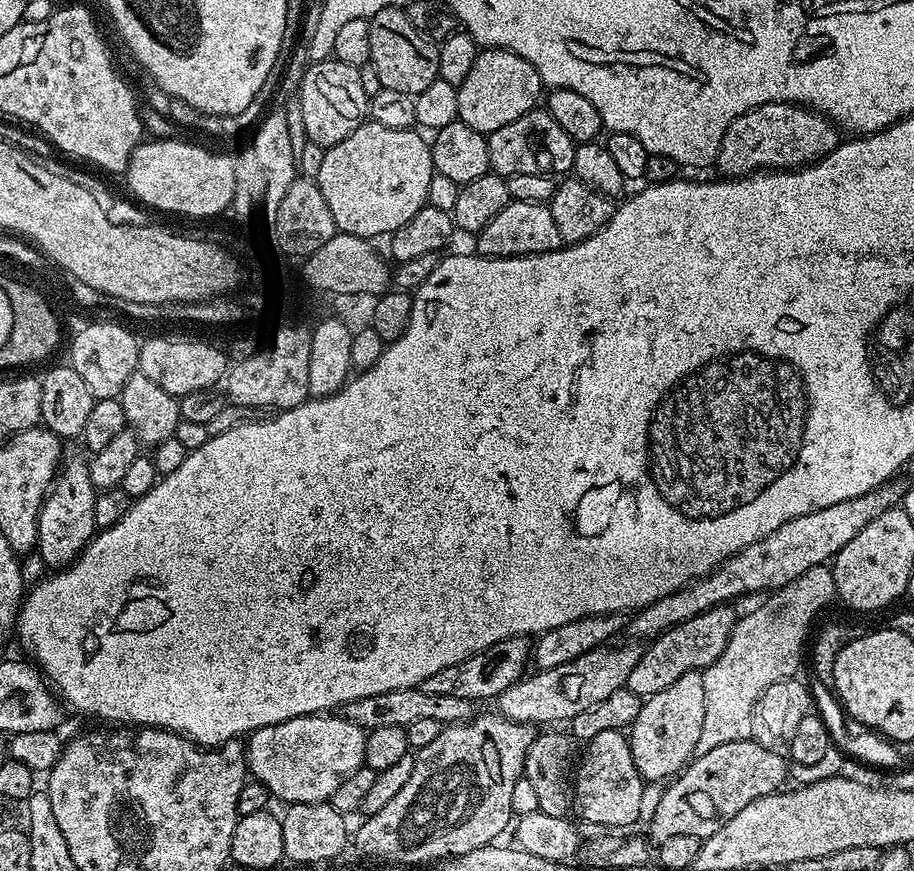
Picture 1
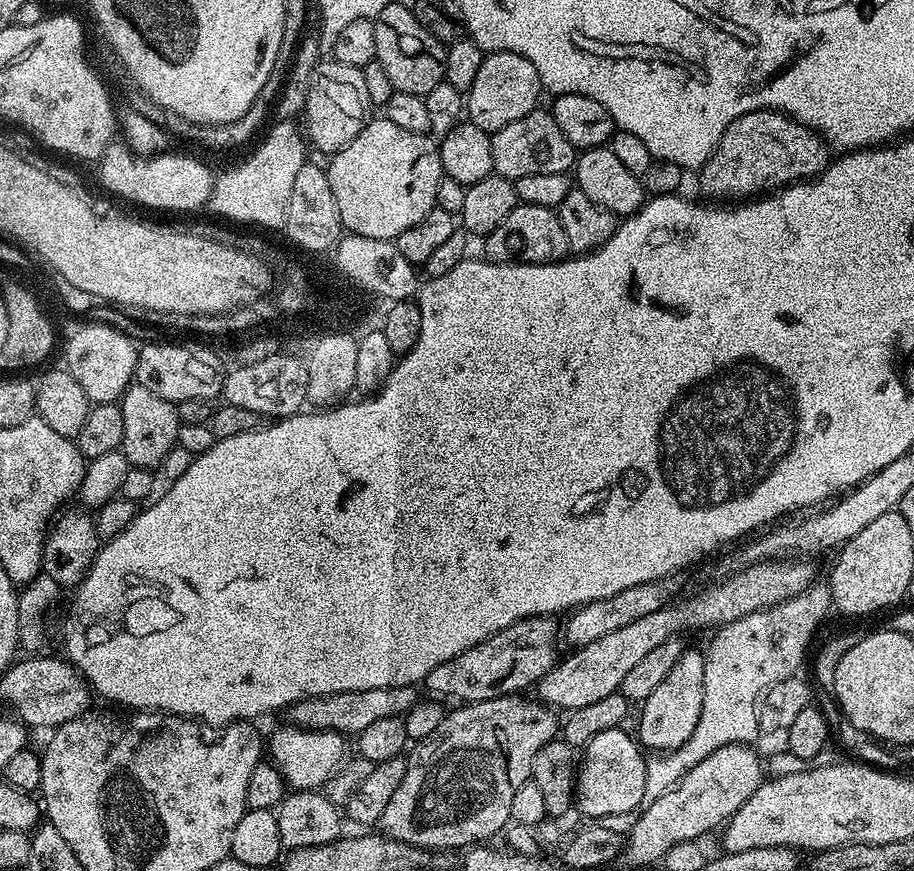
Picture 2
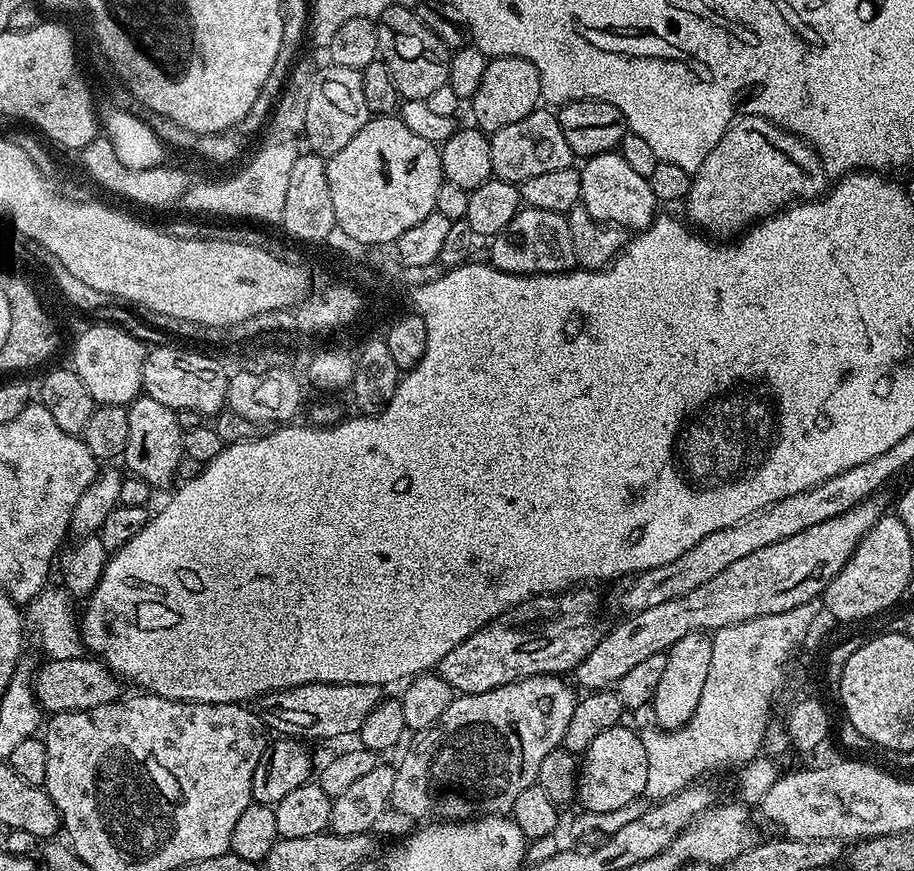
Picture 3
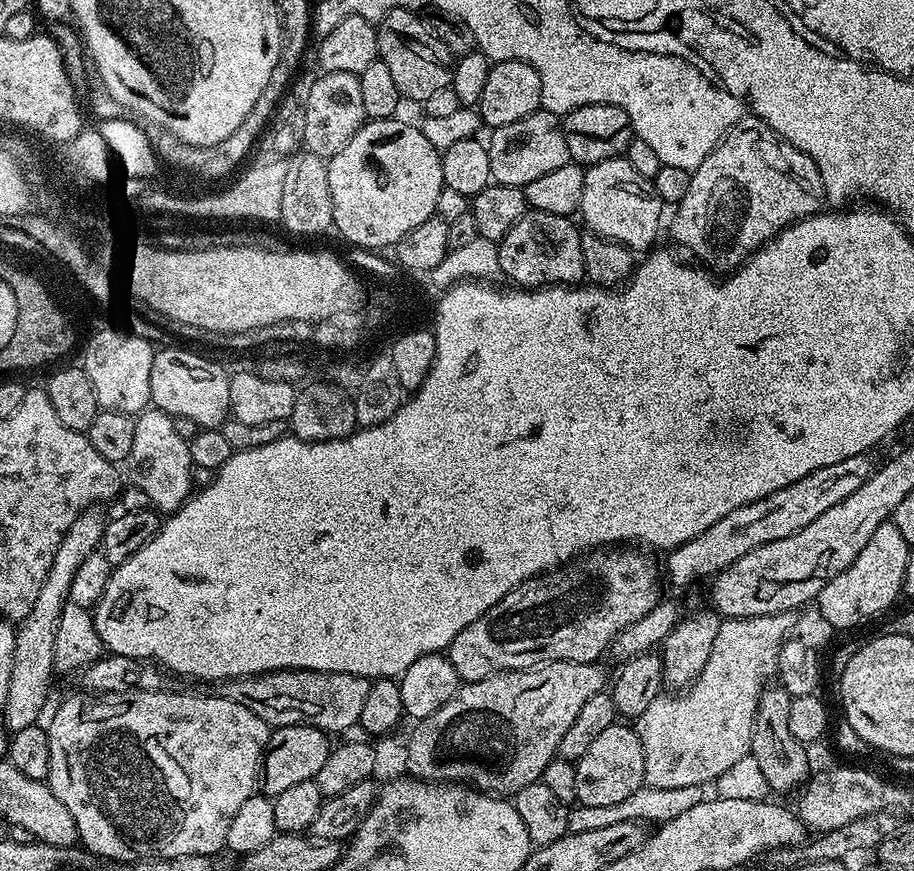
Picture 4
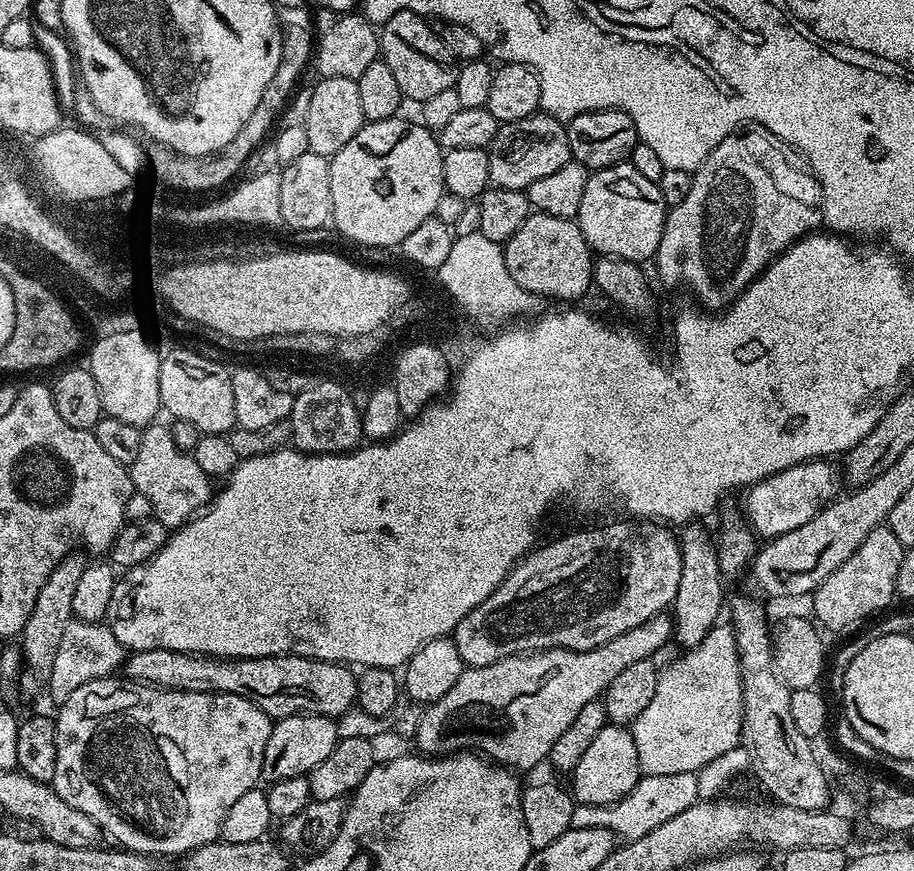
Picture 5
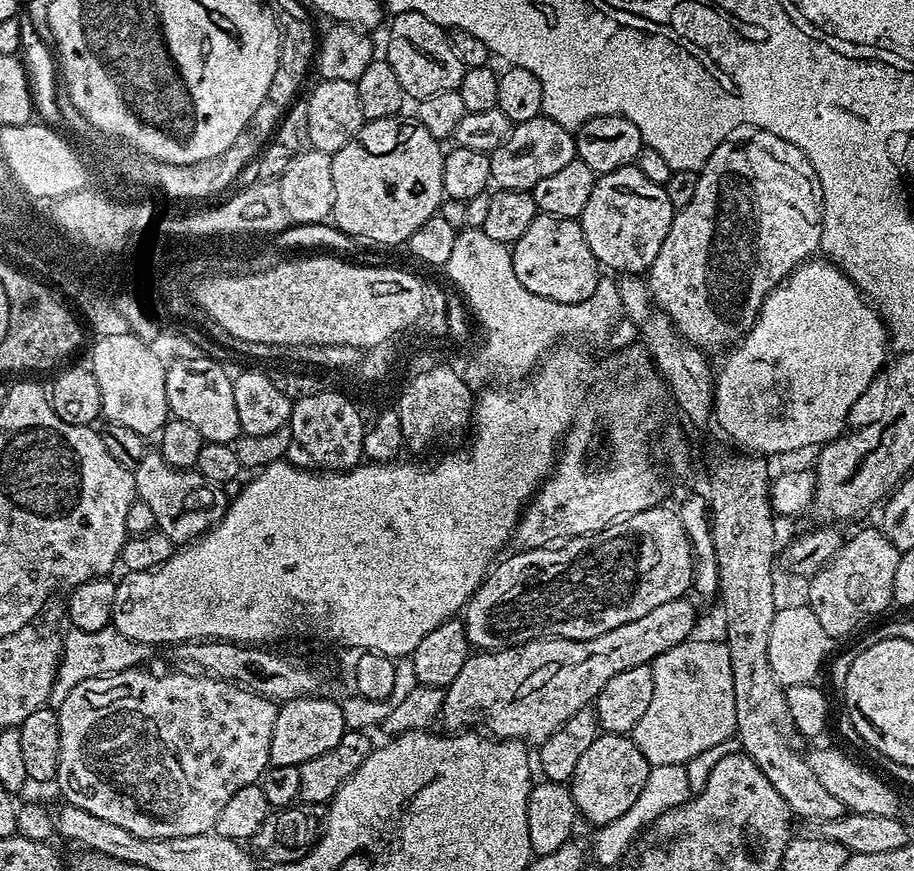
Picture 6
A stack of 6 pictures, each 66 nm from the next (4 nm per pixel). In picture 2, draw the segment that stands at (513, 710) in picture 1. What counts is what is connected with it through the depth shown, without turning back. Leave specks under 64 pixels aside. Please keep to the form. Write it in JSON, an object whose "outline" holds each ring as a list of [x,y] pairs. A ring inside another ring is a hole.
{"outline":[[[804,558],[766,560],[763,564],[751,564],[749,568],[716,582],[720,584],[713,588],[690,597],[685,604],[672,602],[667,607],[654,610],[654,614],[646,614],[603,638],[597,638],[595,642],[590,642],[590,646],[569,651],[569,656],[565,660],[563,657],[540,680],[539,699],[556,710],[571,710],[590,706],[590,702],[599,702],[601,698],[606,698],[606,694],[619,692],[622,678],[626,678],[627,672],[640,659],[646,658],[650,650],[684,634],[680,632],[696,632],[699,628],[717,630],[756,611],[778,606],[779,603],[803,594],[817,579],[816,568],[812,564]]]}

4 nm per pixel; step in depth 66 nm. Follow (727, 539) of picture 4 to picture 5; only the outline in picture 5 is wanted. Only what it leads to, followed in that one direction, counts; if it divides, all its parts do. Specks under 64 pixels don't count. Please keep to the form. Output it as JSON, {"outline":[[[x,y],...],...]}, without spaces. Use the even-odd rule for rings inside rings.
{"outline":[[[828,458],[807,460],[804,464],[795,464],[747,489],[748,519],[752,532],[760,538],[771,538],[790,534],[790,530],[798,530],[798,526],[806,526],[810,518],[837,499],[841,491],[842,472],[835,468],[833,461]]]}

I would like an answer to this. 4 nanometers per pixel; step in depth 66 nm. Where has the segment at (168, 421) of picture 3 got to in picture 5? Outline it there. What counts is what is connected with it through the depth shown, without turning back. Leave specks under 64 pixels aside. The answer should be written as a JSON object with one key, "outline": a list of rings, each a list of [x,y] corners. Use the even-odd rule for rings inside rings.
{"outline":[[[153,422],[141,431],[137,457],[132,461],[130,471],[133,489],[146,494],[154,519],[169,530],[180,528],[214,499],[213,481],[198,467],[198,462],[194,462],[191,451],[177,446],[171,427],[164,425],[163,428],[160,422]]]}

